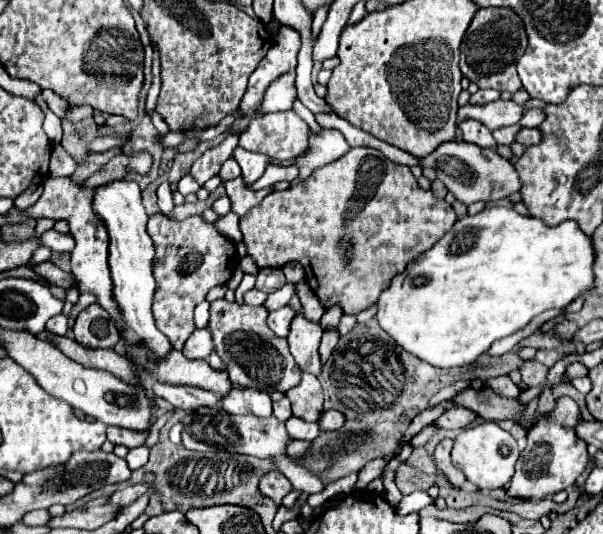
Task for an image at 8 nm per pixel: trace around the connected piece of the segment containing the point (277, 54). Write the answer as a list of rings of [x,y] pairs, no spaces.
[[[282,25],[278,35],[274,37],[274,43],[272,43],[270,51],[266,53],[264,61],[250,75],[248,89],[240,101],[242,117],[256,115],[270,83],[274,83],[278,77],[296,69],[298,49],[300,49],[298,31],[290,29],[290,25]]]

